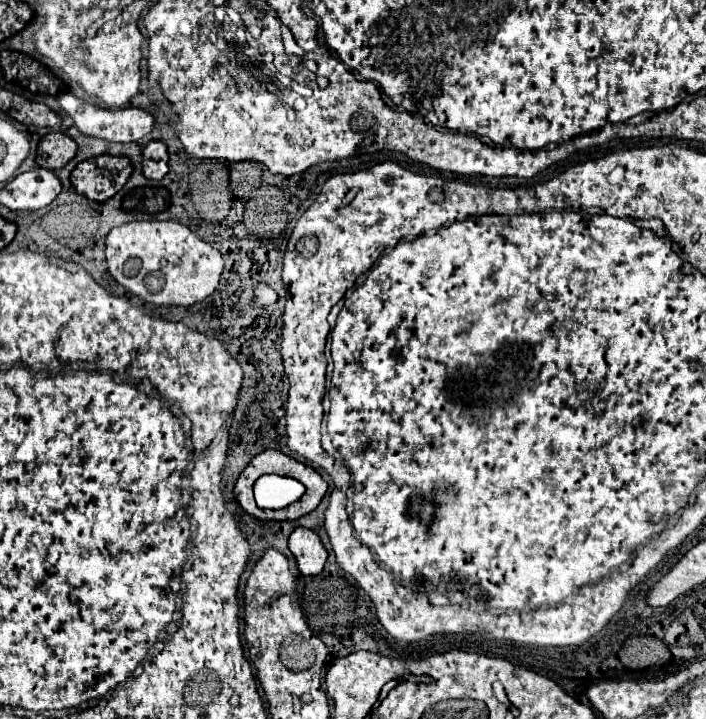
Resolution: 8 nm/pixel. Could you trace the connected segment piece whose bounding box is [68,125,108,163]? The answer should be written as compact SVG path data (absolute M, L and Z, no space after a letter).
M68 125L68 135L74 141L78 141L78 155L72 159L72 163L80 163L80 161L84 161L88 157L96 157L100 153L106 153L106 149L108 149L106 141L102 141L102 139L90 139L90 137L78 133L78 129L74 125L72 127Z

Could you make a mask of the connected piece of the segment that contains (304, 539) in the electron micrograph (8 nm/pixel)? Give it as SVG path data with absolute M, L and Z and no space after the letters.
M298 527L292 531L290 551L296 557L302 575L318 575L328 559L328 551L324 549L320 537L306 527Z

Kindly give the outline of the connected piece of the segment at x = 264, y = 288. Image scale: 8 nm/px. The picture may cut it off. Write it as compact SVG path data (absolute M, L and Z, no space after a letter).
M258 283L258 285L256 285L256 289L254 289L254 295L256 295L254 308L266 308L278 299L278 297L276 297L276 293L274 293L266 283Z

